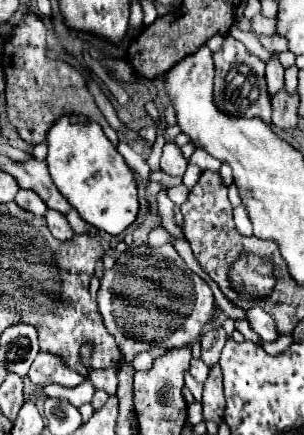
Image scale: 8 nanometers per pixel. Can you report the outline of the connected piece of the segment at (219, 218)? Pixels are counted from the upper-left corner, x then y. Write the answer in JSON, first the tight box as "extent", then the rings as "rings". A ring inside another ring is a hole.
{"extent":[181,170,245,296],"rings":[[[205,170],[199,178],[199,182],[191,188],[189,198],[185,204],[181,204],[181,214],[183,214],[183,234],[193,250],[193,256],[201,264],[201,268],[217,282],[223,294],[231,296],[235,294],[229,286],[227,280],[227,270],[231,262],[239,258],[239,254],[245,250],[241,246],[241,234],[237,232],[233,224],[233,214],[231,214],[231,202],[227,198],[227,186],[223,184],[219,172]]]}

